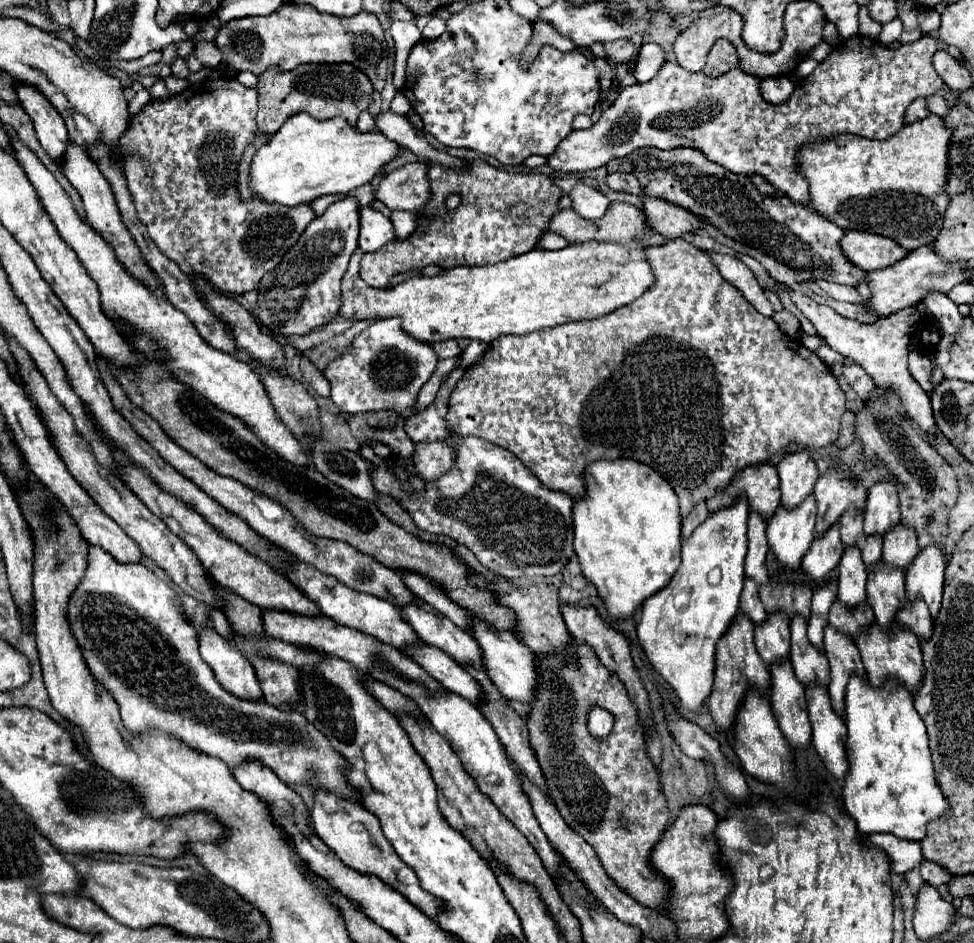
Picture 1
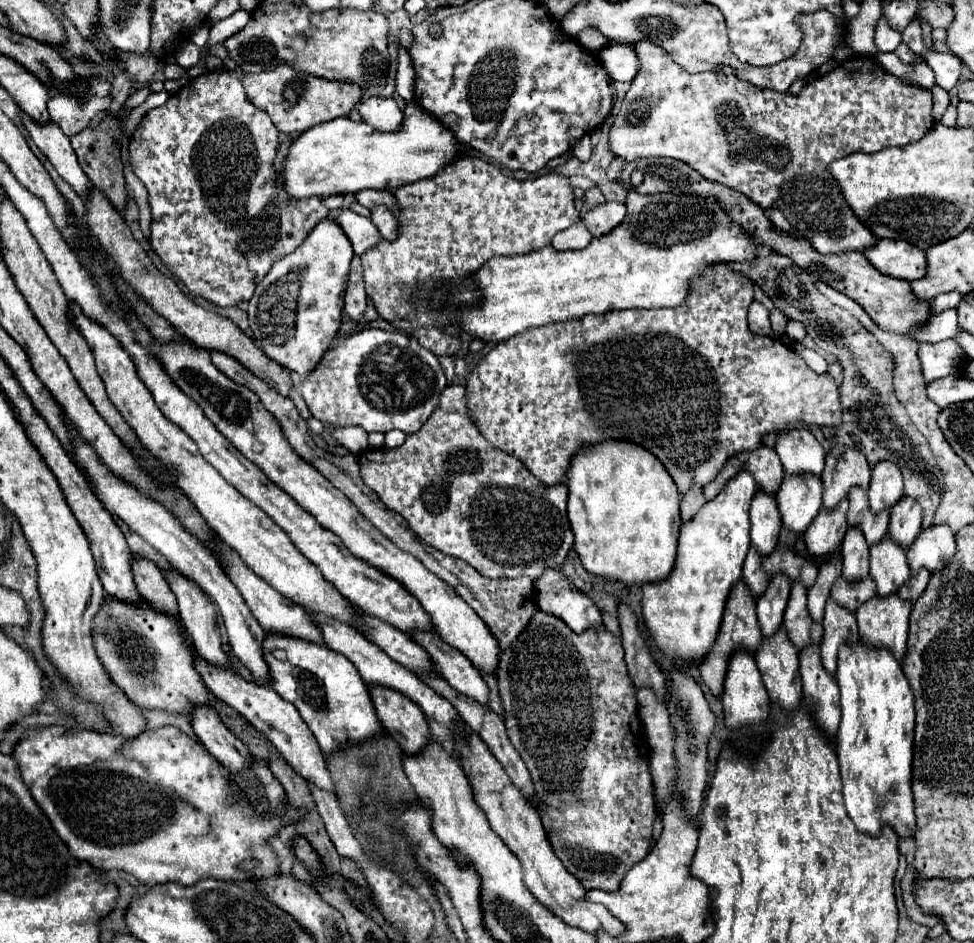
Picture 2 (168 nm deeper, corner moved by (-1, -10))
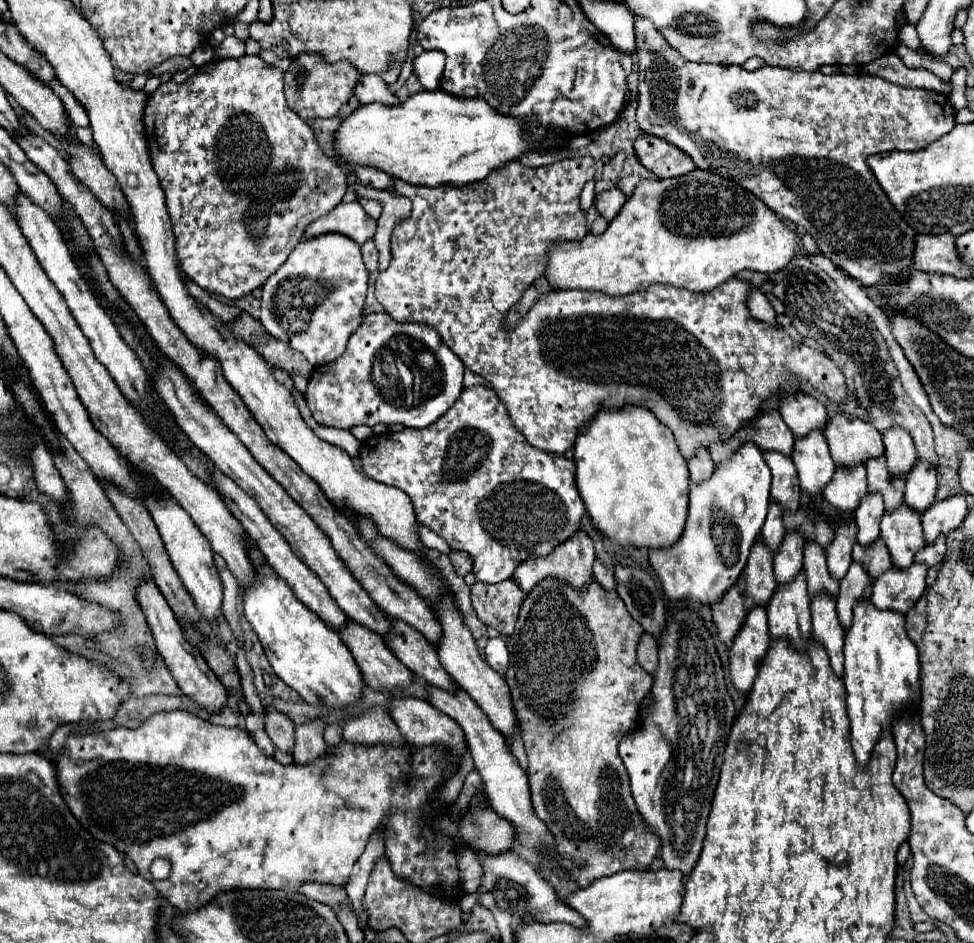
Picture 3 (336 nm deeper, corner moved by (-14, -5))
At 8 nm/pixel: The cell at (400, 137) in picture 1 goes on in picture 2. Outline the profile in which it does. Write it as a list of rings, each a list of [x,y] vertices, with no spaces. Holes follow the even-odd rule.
[[[366,96],[358,104],[358,112],[362,114],[364,122],[368,122],[378,132],[400,132],[402,128],[402,110],[396,100],[380,98],[380,96]]]

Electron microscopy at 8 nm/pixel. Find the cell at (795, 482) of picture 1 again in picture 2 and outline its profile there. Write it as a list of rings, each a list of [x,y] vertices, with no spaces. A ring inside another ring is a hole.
[[[798,428],[778,436],[776,454],[784,466],[784,474],[820,476],[824,470],[824,450],[810,430]]]

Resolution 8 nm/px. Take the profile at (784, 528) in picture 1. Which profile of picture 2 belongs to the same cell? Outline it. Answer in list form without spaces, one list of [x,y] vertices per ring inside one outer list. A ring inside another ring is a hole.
[[[784,476],[776,502],[782,526],[794,534],[804,534],[822,508],[822,482],[820,478]]]

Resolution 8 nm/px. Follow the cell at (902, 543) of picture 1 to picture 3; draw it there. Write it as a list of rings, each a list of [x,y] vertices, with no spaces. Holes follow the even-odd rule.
[[[917,459],[913,469],[907,475],[905,485],[905,505],[923,513],[933,501],[937,493],[937,471],[929,461]]]

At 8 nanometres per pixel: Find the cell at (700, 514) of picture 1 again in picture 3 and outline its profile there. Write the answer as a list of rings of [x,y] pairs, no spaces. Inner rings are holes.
[[[697,447],[695,449],[695,455],[687,461],[689,465],[689,473],[691,473],[691,481],[699,483],[703,479],[707,479],[711,475],[711,467],[713,467],[713,461],[711,461],[711,455],[705,447]]]

